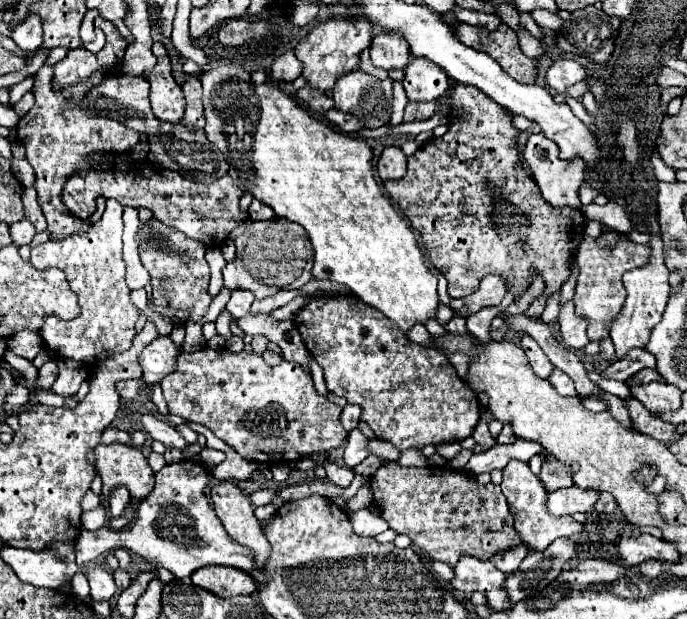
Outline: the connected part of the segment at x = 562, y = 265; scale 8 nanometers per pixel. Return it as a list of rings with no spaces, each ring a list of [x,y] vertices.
[[[454,84],[450,88],[448,104],[448,132],[442,138],[434,138],[432,142],[420,146],[408,158],[406,176],[384,182],[384,190],[400,206],[404,216],[408,216],[412,228],[420,232],[432,264],[448,280],[448,294],[452,298],[462,298],[476,292],[482,276],[496,274],[510,284],[508,292],[514,294],[514,300],[520,300],[528,290],[528,278],[542,276],[546,288],[526,308],[526,316],[540,318],[548,298],[570,278],[570,260],[584,238],[586,218],[580,210],[568,206],[554,208],[540,196],[536,182],[520,166],[520,130],[512,124],[510,112],[498,108],[494,100],[482,96],[478,88],[470,88],[466,84]]]

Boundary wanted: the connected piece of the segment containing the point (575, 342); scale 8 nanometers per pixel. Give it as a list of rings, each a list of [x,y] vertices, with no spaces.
[[[566,304],[560,310],[558,322],[560,322],[560,336],[562,336],[566,346],[584,348],[590,342],[588,336],[586,336],[586,320],[580,320],[574,314],[574,306],[572,304]]]

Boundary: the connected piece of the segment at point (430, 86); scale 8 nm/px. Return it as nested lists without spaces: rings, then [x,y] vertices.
[[[414,58],[404,76],[404,90],[412,102],[432,102],[438,100],[450,86],[450,80],[442,68],[430,60]]]

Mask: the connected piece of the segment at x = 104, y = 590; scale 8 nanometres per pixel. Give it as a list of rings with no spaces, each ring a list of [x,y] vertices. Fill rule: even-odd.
[[[102,566],[84,568],[84,574],[90,582],[92,600],[110,600],[116,594],[116,584],[114,584],[112,572],[108,572],[106,568],[102,568]]]

